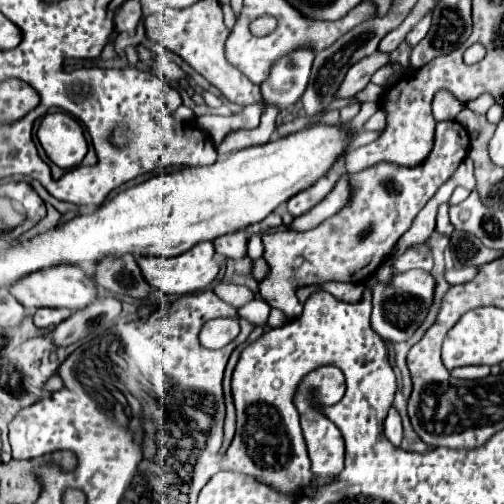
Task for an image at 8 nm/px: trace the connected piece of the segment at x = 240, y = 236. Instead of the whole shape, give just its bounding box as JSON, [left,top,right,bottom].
[214,232,248,260]

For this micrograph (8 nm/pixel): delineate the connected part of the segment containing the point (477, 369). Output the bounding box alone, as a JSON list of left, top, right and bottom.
[450,366,490,380]

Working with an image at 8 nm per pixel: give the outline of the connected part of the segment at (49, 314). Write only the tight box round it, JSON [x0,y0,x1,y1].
[34,308,72,328]

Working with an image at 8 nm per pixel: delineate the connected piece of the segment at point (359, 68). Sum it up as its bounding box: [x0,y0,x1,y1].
[336,52,388,98]

